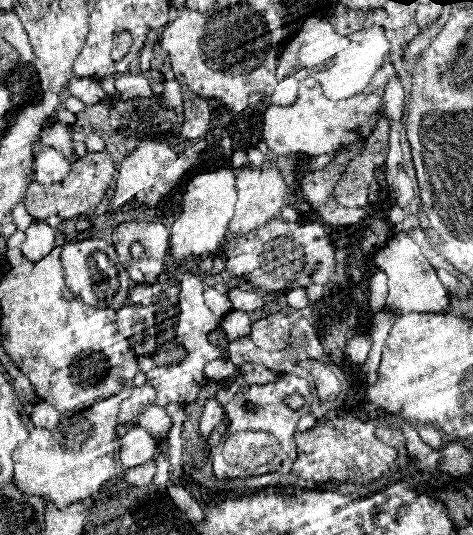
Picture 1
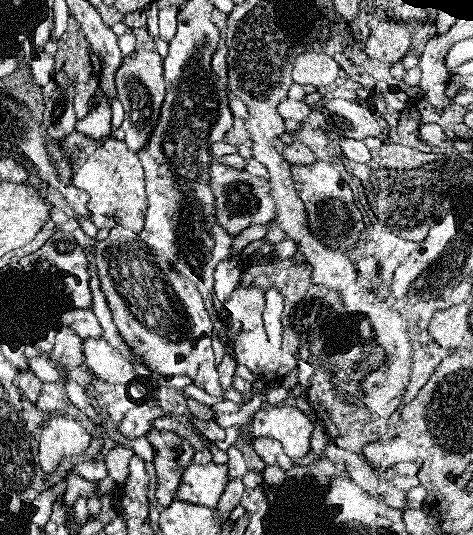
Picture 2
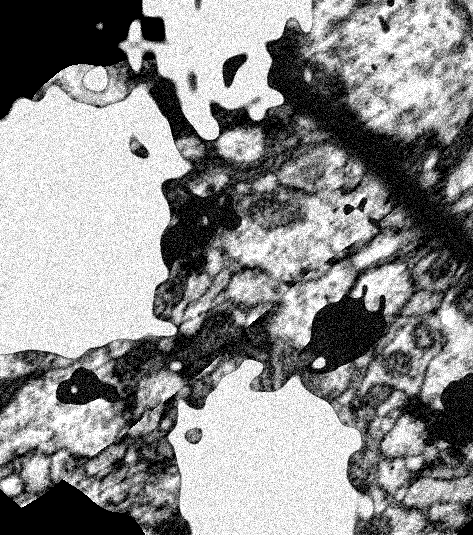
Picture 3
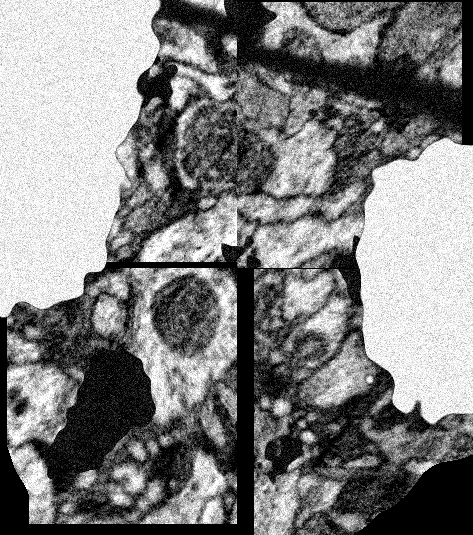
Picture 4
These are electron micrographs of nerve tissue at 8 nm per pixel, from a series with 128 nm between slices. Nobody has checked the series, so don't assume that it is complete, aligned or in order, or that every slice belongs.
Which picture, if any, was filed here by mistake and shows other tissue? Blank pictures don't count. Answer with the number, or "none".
2

